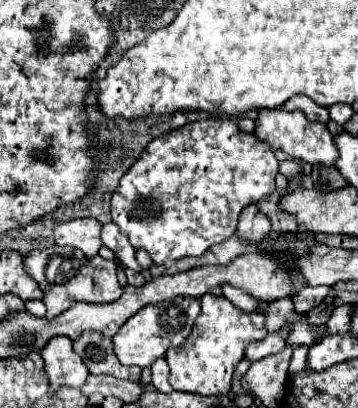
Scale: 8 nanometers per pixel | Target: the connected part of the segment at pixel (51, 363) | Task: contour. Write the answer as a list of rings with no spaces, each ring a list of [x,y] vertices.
[[[64,337],[50,339],[44,351],[40,351],[40,355],[44,359],[44,367],[46,367],[52,387],[84,385],[88,377],[88,369],[84,361],[80,359],[80,355],[76,355],[76,351],[72,349],[70,339],[64,339]]]

